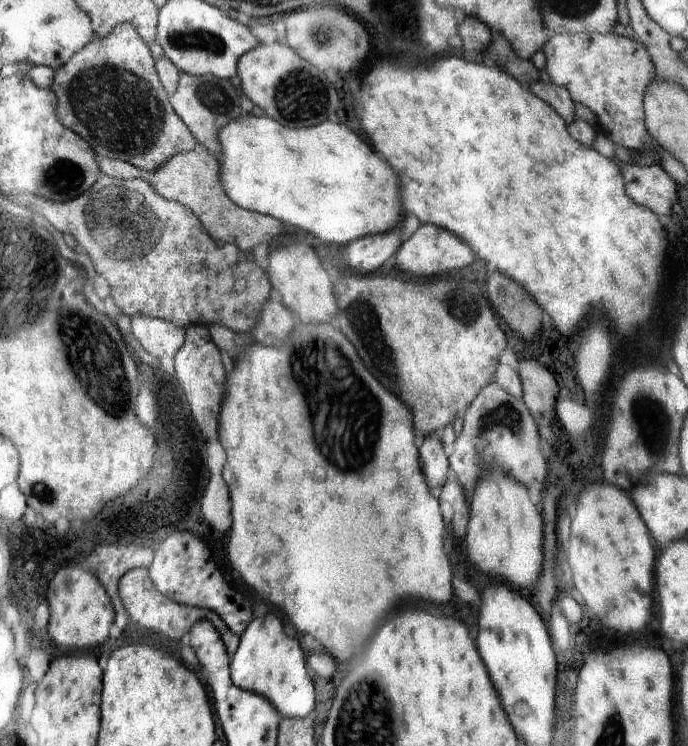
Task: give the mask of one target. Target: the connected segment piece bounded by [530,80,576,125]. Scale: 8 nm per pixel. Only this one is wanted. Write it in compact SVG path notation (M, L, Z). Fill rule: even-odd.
M536 81L530 85L532 94L548 104L564 119L566 124L576 120L574 99L567 88L554 83Z

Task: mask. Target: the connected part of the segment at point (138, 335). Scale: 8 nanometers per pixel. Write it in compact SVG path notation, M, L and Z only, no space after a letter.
M134 315L131 318L131 329L140 346L158 360L162 356L174 358L185 341L185 329L156 317Z

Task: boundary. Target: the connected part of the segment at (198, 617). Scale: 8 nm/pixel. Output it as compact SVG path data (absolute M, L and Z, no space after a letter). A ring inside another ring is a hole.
M138 567L130 569L122 575L118 583L120 600L128 612L129 618L136 621L140 626L148 628L154 632L164 632L166 638L170 640L180 640L198 621L210 621L219 632L220 638L224 641L229 658L236 652L239 645L239 636L233 635L229 626L226 626L220 616L215 612L196 607L186 607L168 597L162 596L151 581L148 568Z

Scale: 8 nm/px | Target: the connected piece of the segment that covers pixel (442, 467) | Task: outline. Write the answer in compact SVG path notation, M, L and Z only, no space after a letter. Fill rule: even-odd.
M440 434L424 436L419 458L430 488L441 488L451 474L451 466L441 443Z

